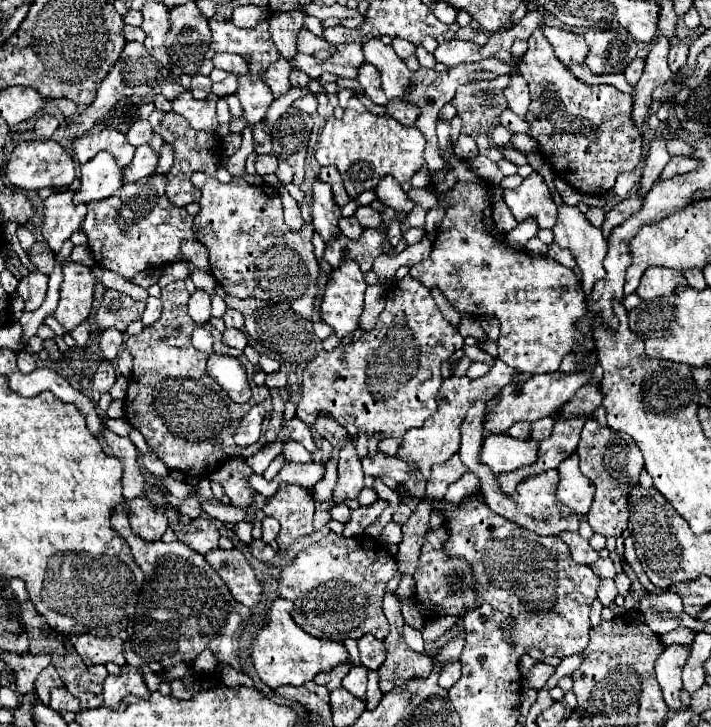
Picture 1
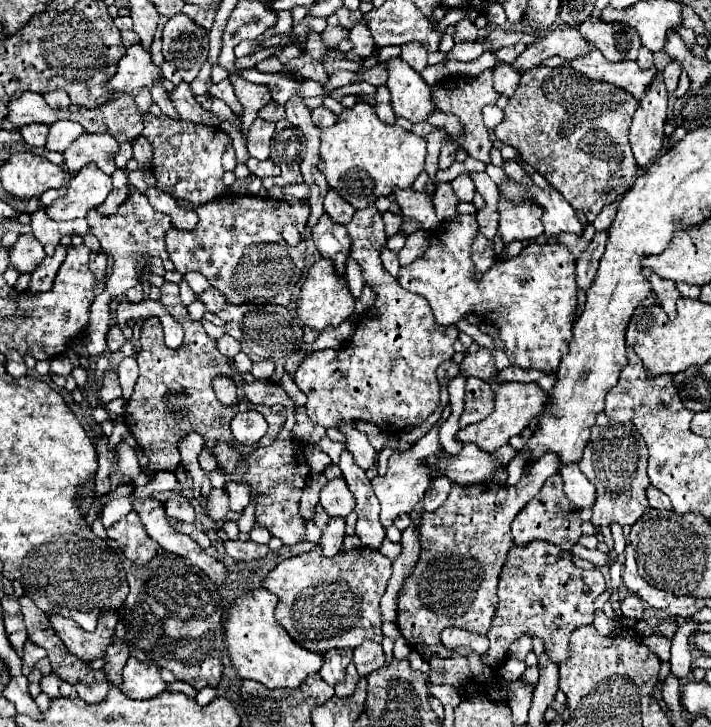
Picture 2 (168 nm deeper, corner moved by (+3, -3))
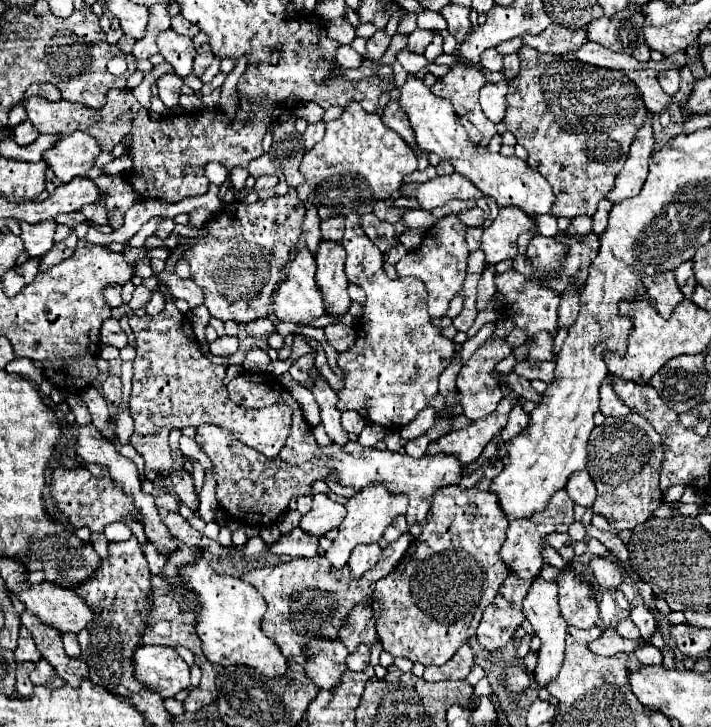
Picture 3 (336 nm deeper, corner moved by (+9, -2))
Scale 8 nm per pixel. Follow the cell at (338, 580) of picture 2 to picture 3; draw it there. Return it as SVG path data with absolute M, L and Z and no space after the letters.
M404 532L396 542L384 548L382 560L376 562L376 566L372 566L372 570L364 572L360 578L352 578L348 564L336 570L326 558L314 556L312 560L294 558L278 566L254 568L244 574L242 580L250 582L264 596L268 610L262 618L262 628L270 638L274 638L282 654L286 658L292 658L296 654L304 654L304 648L308 648L308 642L312 638L336 638L338 628L344 624L344 618L348 618L348 610L352 610L356 602L368 602L376 580L388 576L396 568L406 548L410 546L410 540L412 536Z

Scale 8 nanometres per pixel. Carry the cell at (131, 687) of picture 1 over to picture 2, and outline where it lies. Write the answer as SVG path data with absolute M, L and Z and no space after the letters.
M130 657L122 673L124 681L118 687L122 687L122 691L126 691L132 699L152 699L168 687L160 677L160 669L162 667L158 667L152 659L138 661L136 657Z

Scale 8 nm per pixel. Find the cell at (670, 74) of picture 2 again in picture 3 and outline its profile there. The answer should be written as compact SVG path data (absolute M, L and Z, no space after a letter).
M666 70L666 72L660 72L658 74L658 82L662 86L662 90L670 96L674 96L680 88L680 76L678 76L678 70Z

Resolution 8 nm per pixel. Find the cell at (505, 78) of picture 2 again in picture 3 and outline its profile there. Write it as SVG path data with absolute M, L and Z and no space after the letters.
M494 48L484 50L484 54L480 56L480 62L482 62L482 66L488 68L490 72L498 72L498 70L502 70L502 56L500 56Z

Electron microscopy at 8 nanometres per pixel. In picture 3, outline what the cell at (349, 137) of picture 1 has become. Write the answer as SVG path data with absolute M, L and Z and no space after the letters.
M350 102L338 120L326 124L324 138L304 154L300 172L310 184L308 202L318 208L320 218L326 216L348 216L348 214L370 214L378 200L390 198L400 190L404 176L412 174L418 168L416 152L390 128L386 128L378 114L368 114L358 102Z

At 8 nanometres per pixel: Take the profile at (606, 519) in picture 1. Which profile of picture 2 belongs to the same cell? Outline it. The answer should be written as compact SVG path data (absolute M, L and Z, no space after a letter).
M610 421L610 425L604 427L596 425L584 449L582 463L578 463L578 467L596 485L596 503L592 507L594 515L590 519L596 529L606 527L614 521L620 525L634 525L648 509L646 499L646 489L650 487L650 477L646 473L648 447L642 443L642 437L634 429L632 421L626 423Z

